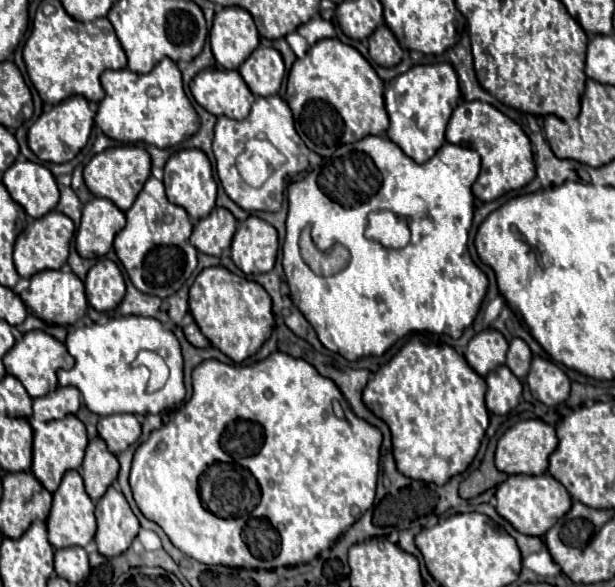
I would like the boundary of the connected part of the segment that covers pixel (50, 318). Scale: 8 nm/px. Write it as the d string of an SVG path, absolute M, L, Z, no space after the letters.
M45 270L31 278L31 284L21 292L21 300L33 310L33 314L49 324L73 326L87 312L87 296L83 282L71 270Z

